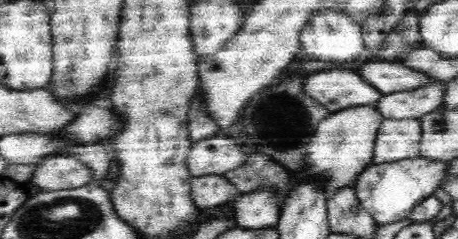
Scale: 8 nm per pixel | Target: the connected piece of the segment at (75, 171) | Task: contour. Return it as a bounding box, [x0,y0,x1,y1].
[31,154,93,191]

